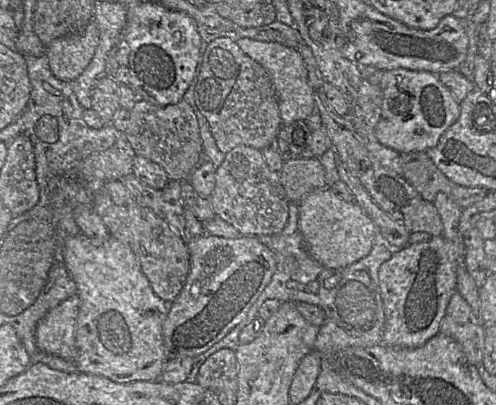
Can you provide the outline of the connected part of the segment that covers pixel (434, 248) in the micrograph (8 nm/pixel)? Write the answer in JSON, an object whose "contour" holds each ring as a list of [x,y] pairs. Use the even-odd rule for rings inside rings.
{"contour":[[[443,235],[431,236],[425,241],[409,243],[397,248],[392,256],[379,267],[378,279],[383,301],[385,323],[382,342],[388,346],[417,348],[440,333],[451,296],[457,291],[458,267],[464,264],[463,238],[451,240]]]}

